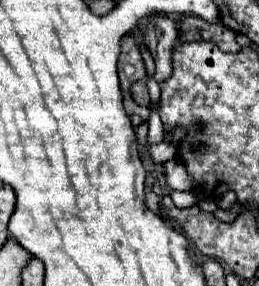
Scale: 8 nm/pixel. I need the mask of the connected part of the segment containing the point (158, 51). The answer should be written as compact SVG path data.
M153 17L153 23L145 31L145 43L155 59L155 75L153 79L157 83L171 77L173 65L171 65L171 51L179 37L177 25L167 17Z

